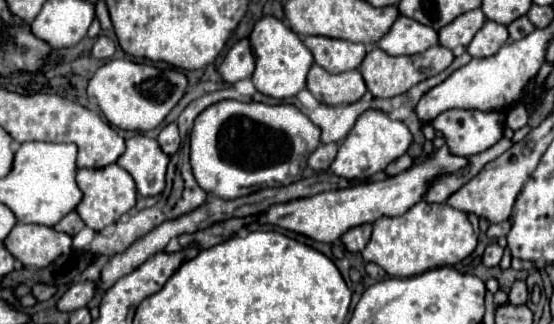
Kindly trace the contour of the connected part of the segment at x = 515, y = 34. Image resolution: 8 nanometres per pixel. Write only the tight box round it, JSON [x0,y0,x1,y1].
[507,16,535,40]

